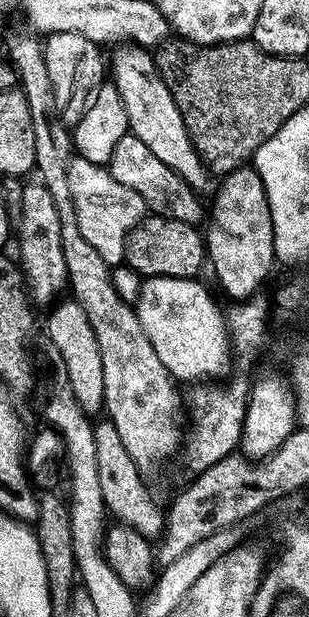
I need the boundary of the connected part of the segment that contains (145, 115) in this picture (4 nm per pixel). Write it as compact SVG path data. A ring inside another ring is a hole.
M123 46L113 60L113 83L125 102L125 112L129 114L130 135L137 137L161 162L165 162L174 172L195 189L196 192L206 193L209 173L203 159L191 141L189 130L185 126L185 118L159 73L156 57L146 48L138 46Z

